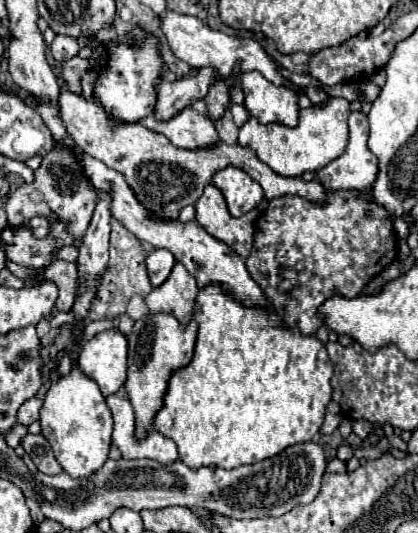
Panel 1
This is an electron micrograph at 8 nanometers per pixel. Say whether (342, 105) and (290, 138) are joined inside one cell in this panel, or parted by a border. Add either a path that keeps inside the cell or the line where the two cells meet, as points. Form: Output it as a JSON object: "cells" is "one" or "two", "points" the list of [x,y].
{"cells":"one","points":[[304,133]]}

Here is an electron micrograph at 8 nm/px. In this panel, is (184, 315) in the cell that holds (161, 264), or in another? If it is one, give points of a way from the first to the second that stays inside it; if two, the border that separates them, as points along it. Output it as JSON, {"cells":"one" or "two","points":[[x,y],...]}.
{"cells":"two","points":[[153,288],[159,287],[168,279],[175,261]]}

